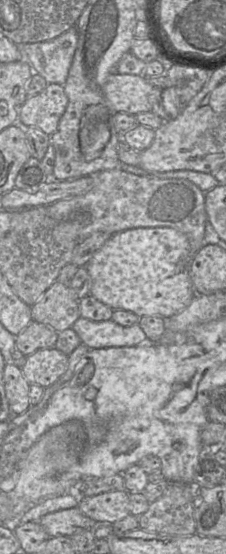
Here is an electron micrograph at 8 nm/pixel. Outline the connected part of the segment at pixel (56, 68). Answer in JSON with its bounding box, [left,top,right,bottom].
[16,26,78,85]

